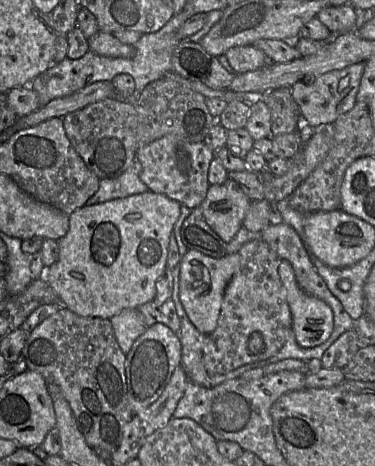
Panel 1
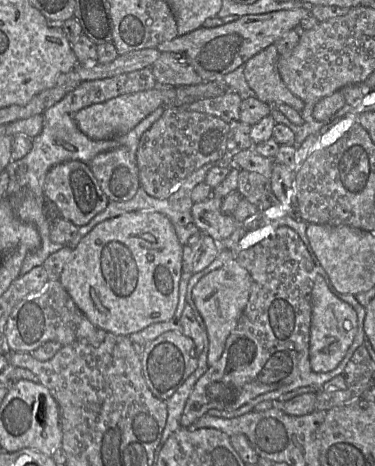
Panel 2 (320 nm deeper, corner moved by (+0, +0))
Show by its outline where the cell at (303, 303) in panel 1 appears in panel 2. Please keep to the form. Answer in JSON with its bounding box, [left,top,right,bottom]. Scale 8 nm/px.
[310,273,358,372]

